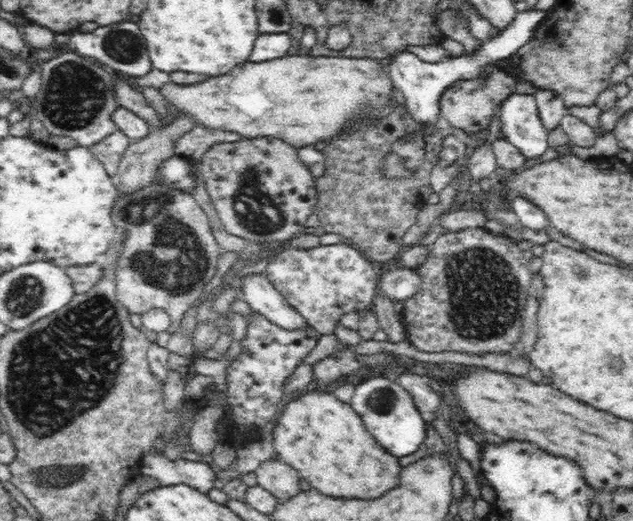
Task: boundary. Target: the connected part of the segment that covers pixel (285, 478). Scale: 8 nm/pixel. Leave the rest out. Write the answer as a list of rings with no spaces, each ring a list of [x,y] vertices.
[[[278,458],[265,461],[255,471],[257,484],[276,496],[279,502],[286,501],[300,492],[300,475],[292,466]]]

